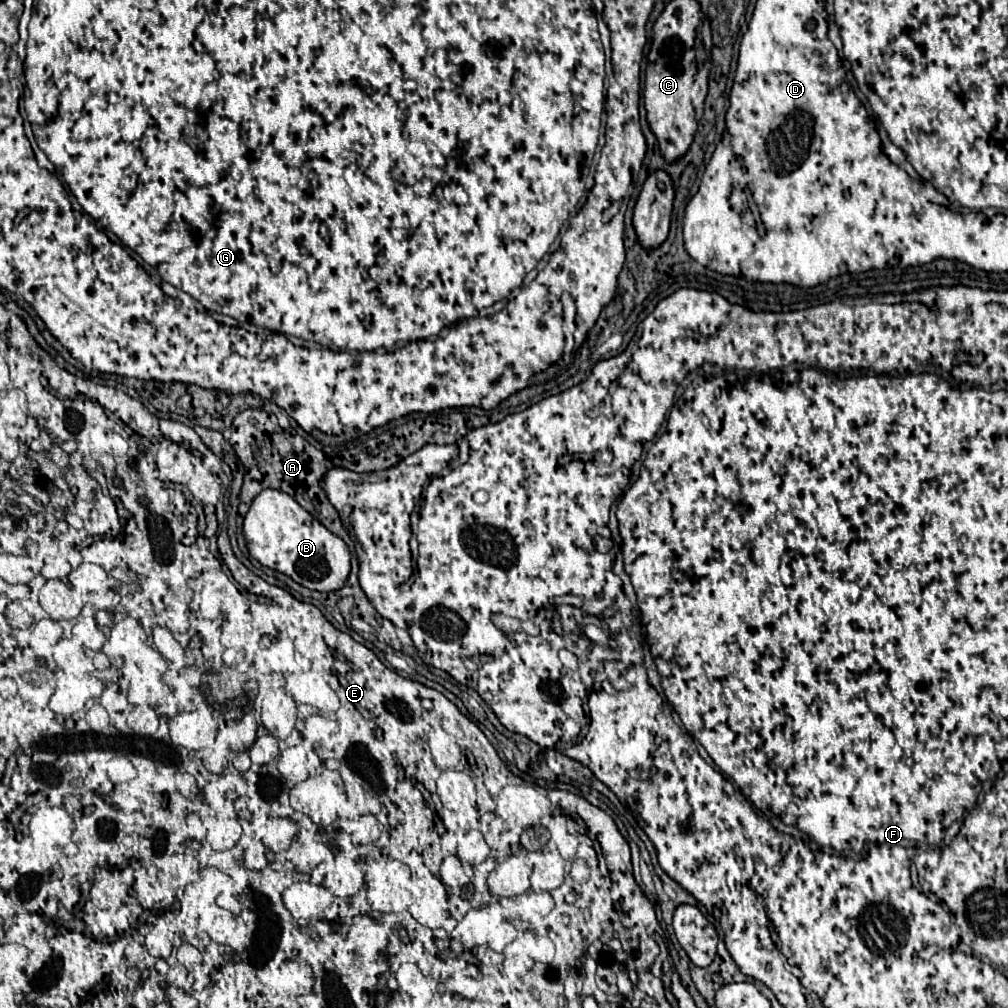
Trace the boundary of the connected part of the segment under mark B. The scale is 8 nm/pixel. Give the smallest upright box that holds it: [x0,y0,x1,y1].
[244,489,350,591]

